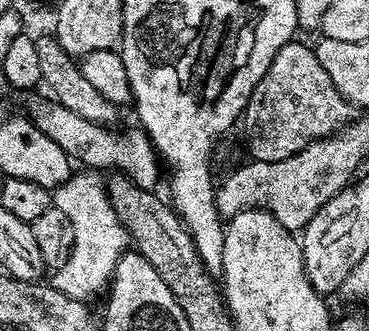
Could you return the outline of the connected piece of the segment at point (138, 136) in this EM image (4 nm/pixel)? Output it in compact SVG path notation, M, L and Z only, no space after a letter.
M46 101L47 103L43 103L40 105L39 108L36 109L35 115L33 114L33 122L35 126L41 129L41 133L45 133L45 137L49 137L49 141L57 141L57 145L61 145L61 149L63 152L68 155L68 157L73 160L76 164L82 165L84 168L87 169L94 169L96 172L99 173L118 173L121 175L127 176L127 178L131 179L136 183L139 187L146 187L148 189L155 189L158 188L159 183L159 171L161 175L161 160L158 155L155 154L155 146L151 144L151 138L143 132L141 129L134 129L135 131L115 131L119 129L112 129L110 126L104 125L102 123L94 123L93 121L85 121L85 117L77 117L77 113L72 113L70 109L65 109L65 105L61 105L60 103L54 101Z

